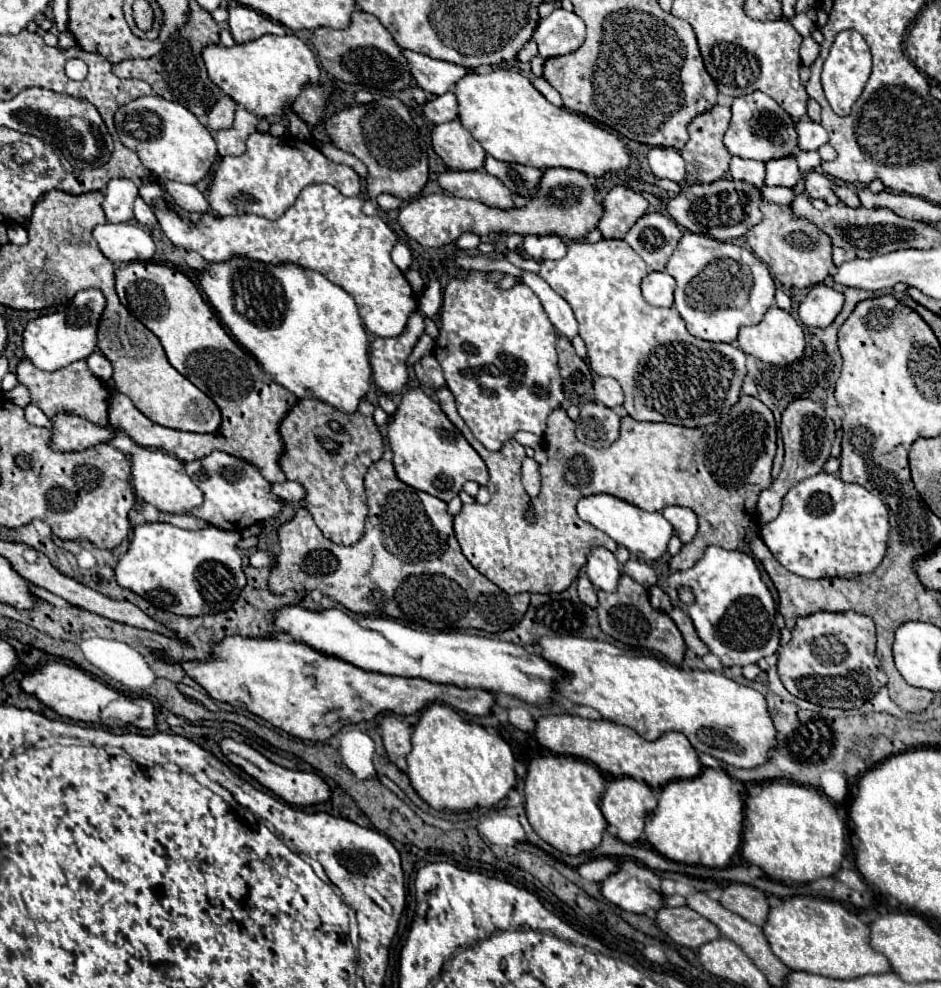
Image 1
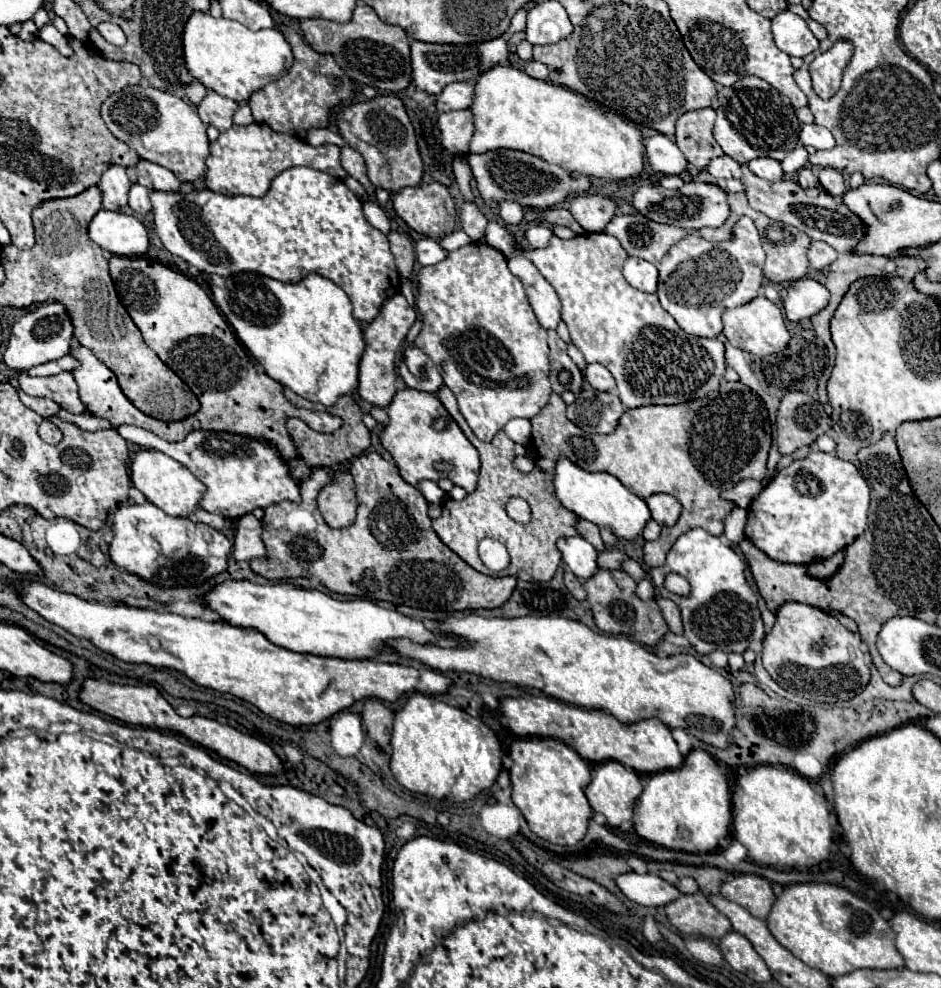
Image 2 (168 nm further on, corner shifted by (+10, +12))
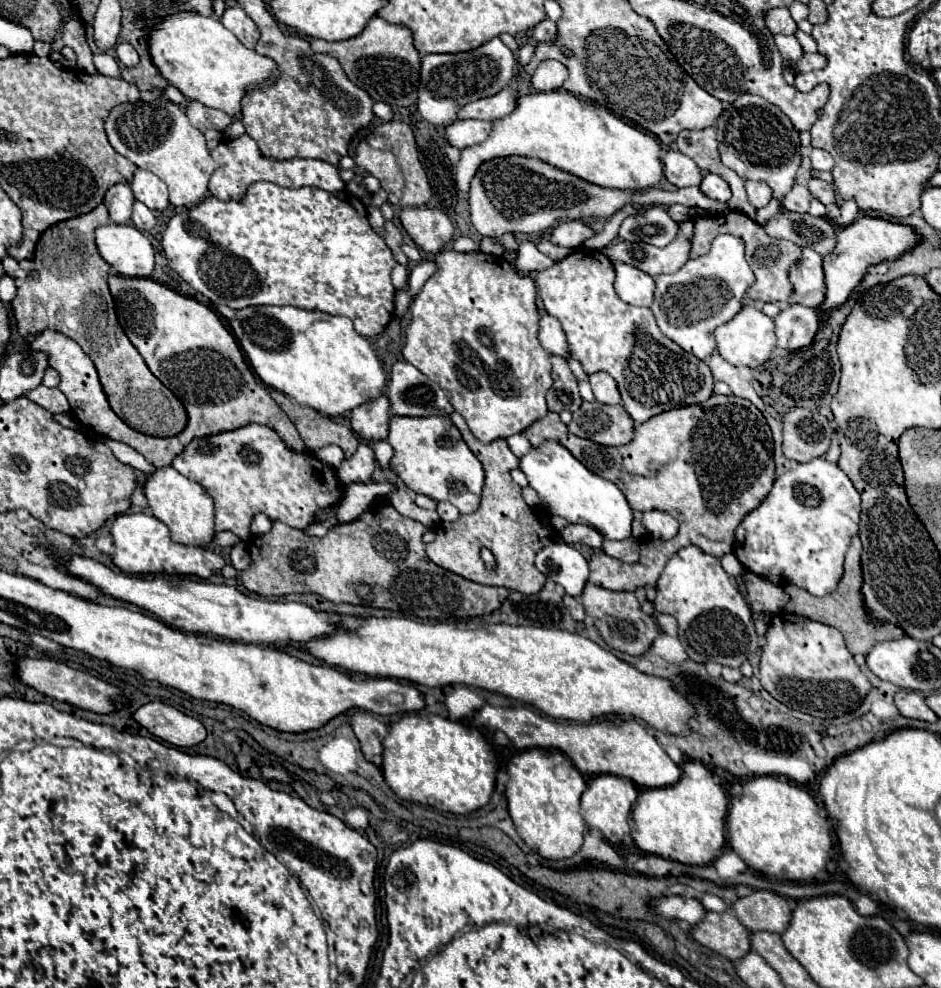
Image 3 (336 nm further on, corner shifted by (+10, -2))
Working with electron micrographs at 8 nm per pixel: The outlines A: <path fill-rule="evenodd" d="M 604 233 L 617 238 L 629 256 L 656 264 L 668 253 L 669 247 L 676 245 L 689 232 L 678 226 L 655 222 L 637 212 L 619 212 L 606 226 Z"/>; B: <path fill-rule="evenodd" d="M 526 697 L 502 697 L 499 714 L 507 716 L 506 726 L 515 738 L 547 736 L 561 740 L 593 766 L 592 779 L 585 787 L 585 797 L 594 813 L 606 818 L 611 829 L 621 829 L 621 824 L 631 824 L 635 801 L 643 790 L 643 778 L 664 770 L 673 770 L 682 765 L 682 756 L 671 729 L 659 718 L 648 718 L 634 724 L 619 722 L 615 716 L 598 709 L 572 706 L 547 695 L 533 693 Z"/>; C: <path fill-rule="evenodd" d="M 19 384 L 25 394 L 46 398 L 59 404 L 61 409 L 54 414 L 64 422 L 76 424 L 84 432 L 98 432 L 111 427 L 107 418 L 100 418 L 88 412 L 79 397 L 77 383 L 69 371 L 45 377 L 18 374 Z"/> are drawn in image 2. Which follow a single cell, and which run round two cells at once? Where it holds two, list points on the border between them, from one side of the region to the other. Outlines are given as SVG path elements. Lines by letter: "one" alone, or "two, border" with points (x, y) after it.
A: one
B: two, border (594, 764), (613, 759), (634, 769), (642, 776)
C: two, border (61, 409), (63, 408), (76, 414), (85, 413), (87, 410)

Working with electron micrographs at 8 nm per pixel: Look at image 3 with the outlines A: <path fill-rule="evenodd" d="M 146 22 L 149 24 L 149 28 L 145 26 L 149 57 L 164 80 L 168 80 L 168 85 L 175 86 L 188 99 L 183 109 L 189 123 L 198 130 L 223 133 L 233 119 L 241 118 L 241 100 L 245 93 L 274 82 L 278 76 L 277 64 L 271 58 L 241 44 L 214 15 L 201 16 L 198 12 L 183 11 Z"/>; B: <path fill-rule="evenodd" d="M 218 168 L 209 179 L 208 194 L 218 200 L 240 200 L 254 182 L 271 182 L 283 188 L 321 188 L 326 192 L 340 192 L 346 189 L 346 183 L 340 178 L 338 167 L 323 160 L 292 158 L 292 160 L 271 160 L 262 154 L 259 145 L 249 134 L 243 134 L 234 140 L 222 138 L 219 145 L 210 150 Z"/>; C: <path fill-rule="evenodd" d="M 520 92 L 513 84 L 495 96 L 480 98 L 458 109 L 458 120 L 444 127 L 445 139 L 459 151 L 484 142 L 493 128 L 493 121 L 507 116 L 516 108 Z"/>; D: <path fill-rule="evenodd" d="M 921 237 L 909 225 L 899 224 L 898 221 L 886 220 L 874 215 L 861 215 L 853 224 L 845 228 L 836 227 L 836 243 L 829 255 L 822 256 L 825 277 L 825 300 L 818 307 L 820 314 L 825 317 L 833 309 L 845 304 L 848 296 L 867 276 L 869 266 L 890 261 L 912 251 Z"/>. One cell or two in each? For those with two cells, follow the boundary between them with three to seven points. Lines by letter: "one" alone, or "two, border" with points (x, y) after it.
A: two, border (188, 100), (195, 99), (209, 107), (220, 109), (233, 118)
B: one
C: two, border (458, 119), (475, 118), (492, 121)
D: one

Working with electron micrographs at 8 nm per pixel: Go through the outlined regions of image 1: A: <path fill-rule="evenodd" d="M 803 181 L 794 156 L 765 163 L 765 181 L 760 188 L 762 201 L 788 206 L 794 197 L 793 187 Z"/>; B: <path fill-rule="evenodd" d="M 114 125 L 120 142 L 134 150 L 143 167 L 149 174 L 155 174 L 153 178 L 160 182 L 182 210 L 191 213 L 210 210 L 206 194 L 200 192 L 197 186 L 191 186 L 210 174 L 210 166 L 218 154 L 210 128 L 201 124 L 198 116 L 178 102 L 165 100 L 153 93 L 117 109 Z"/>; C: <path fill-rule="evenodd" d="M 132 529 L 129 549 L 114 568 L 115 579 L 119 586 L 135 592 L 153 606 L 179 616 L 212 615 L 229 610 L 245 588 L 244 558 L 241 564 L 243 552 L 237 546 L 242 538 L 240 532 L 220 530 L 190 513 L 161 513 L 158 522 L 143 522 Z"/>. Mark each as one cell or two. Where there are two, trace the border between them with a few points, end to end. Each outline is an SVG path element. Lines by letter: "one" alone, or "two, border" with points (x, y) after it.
A: two, border (764, 185), (781, 185), (792, 189)
B: two, border (160, 183), (171, 179), (191, 184)
C: two, border (159, 521), (166, 521), (187, 529), (199, 529), (209, 525)

